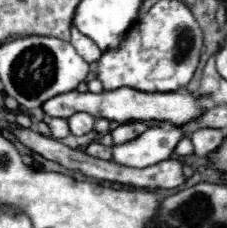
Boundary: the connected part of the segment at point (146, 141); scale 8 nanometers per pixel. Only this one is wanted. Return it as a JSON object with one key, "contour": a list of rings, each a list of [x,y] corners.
{"contour":[[[172,124],[152,126],[132,142],[126,142],[120,146],[114,144],[112,160],[132,168],[146,168],[146,166],[158,164],[174,152],[174,146],[182,136],[184,132]]]}

